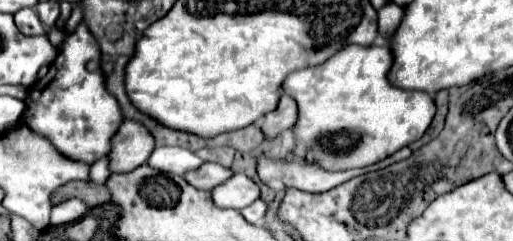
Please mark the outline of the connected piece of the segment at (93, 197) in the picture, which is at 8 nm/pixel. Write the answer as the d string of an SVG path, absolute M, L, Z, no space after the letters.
M69 182L53 193L51 203L56 205L71 198L83 198L89 206L96 207L111 201L111 192L105 184L95 182Z

